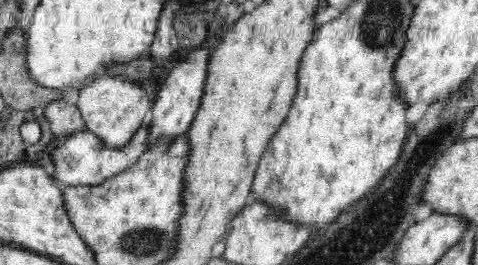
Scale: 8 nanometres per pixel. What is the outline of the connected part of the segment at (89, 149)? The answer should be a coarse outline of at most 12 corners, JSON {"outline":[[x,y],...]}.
{"outline":[[147,119],[112,149],[89,130],[49,152],[53,177],[98,185],[137,164],[150,147]]}

